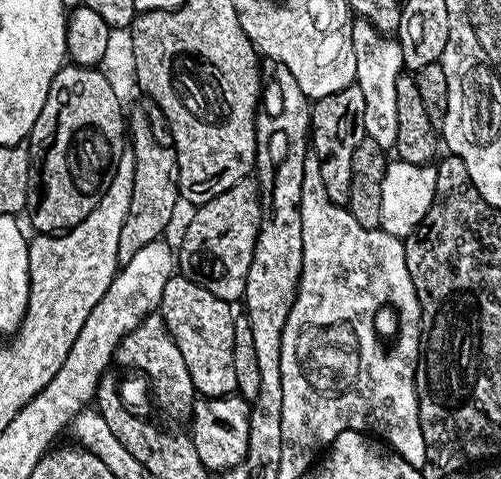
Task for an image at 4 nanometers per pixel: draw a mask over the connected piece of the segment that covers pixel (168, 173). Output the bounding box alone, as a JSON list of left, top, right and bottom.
[119,111,180,264]

